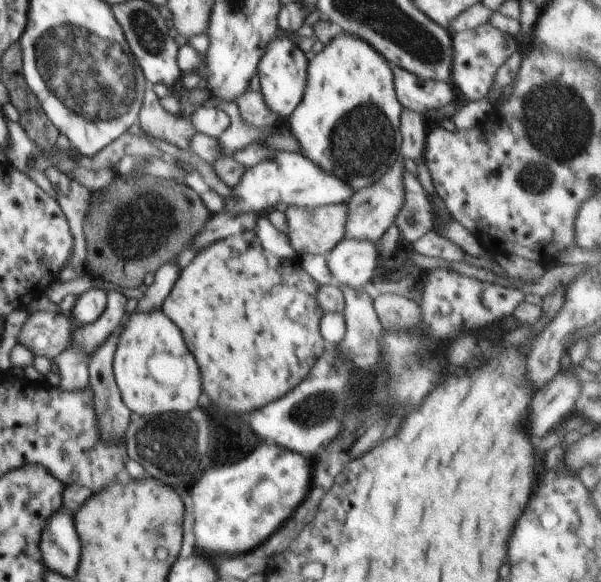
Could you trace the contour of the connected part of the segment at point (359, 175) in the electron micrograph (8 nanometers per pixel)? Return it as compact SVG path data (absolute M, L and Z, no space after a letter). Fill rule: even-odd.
M345 31L338 32L321 52L309 59L305 94L287 118L291 134L299 140L301 150L309 160L317 162L357 192L387 174L389 166L399 158L402 145L399 120L403 108L395 96L393 65L367 41Z

